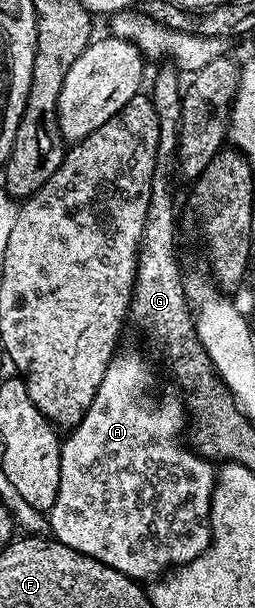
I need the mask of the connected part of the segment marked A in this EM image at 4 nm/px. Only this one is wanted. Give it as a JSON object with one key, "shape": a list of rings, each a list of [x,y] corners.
{"shape":[[[121,351],[114,356],[113,362],[107,367],[107,375],[103,375],[103,383],[99,383],[99,391],[95,391],[95,399],[91,407],[87,407],[81,422],[68,430],[67,436],[61,443],[59,495],[47,514],[48,528],[56,540],[83,555],[91,555],[91,559],[99,559],[99,563],[107,563],[107,567],[115,567],[115,571],[134,579],[160,578],[182,565],[190,565],[196,557],[205,553],[209,542],[213,539],[213,529],[209,526],[209,512],[213,502],[213,487],[217,484],[218,470],[212,460],[202,457],[190,446],[189,450],[181,442],[181,432],[184,429],[186,432],[187,429],[187,405],[180,396],[178,397],[173,393],[160,393],[157,390],[157,373],[153,370],[152,363],[143,354]]]}

